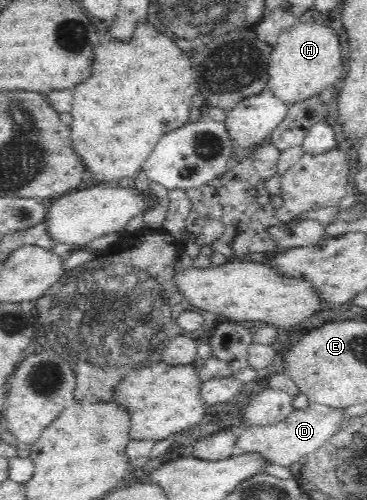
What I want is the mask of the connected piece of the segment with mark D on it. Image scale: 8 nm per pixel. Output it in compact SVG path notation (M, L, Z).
M311 403L306 409L294 409L284 421L272 425L250 424L244 425L238 432L236 440L237 454L256 455L264 460L267 465L280 465L280 467L292 467L294 463L302 463L305 458L315 453L326 440L339 428L339 423L344 419L344 409L333 408L318 403Z

